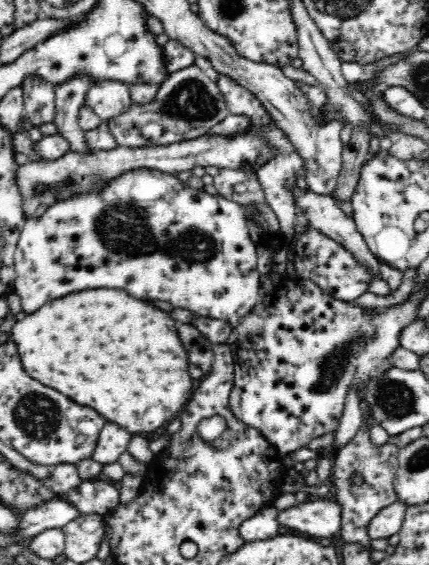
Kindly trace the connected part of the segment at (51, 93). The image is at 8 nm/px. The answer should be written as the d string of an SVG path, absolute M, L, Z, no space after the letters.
M27 76L21 84L24 98L24 115L33 126L53 123L56 94L54 86L37 76Z

